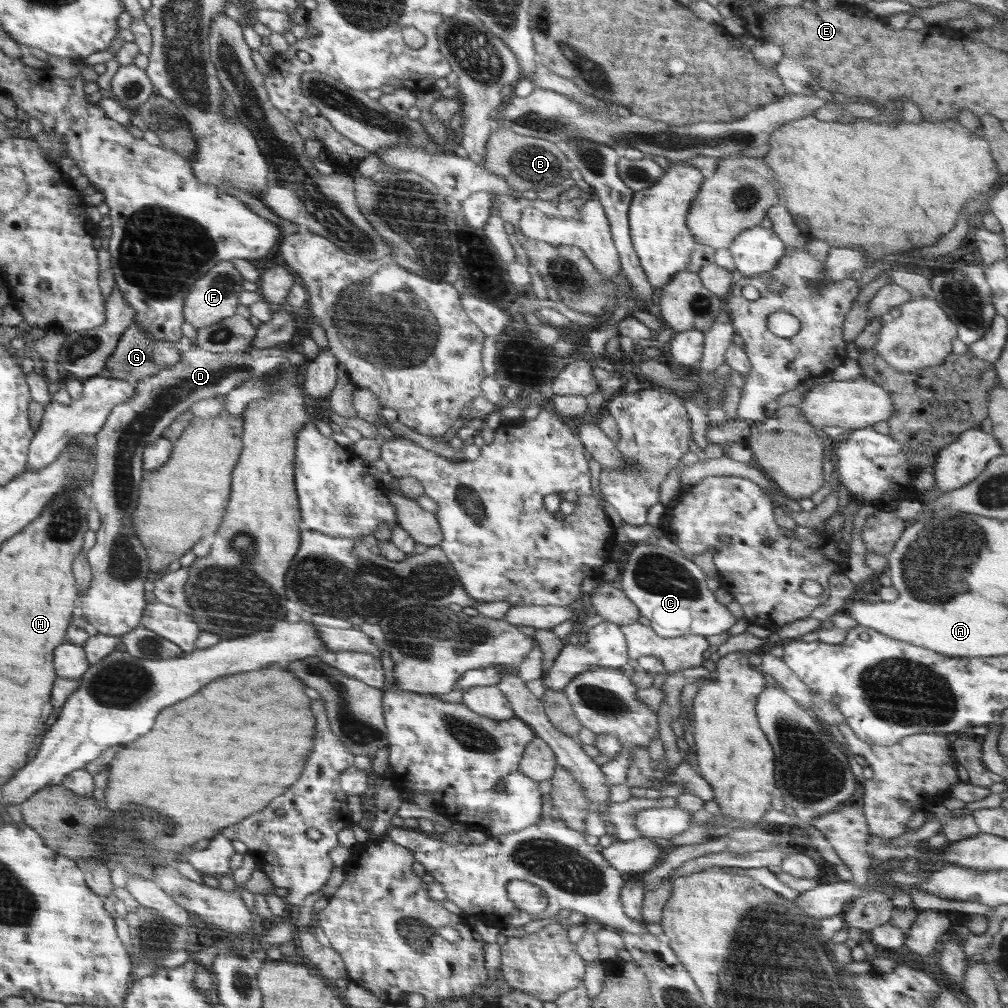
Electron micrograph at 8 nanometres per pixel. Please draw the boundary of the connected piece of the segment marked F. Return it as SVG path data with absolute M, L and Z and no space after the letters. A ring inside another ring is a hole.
M230 260L219 263L194 283L193 290L189 292L185 302L186 322L192 324L196 330L200 330L234 316L234 310L238 306L238 292L242 292L240 288L242 282L244 282L242 276L238 274L238 270Z

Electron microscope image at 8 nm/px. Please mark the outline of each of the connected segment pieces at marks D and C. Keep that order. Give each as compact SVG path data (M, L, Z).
M197 346L181 352L180 360L174 366L134 381L132 398L112 409L104 426L95 434L95 471L88 492L102 525L95 532L96 544L87 552L91 582L79 604L80 616L86 617L100 634L126 635L138 627L142 612L145 612L144 592L147 591L144 580L150 572L149 556L146 556L142 540L134 534L132 514L140 498L146 445L161 438L170 423L194 403L214 395L224 396L242 381L267 374L280 364L292 364L304 371L309 363L304 353L279 346L221 353L205 351Z
M646 542L630 546L628 562L622 567L619 579L624 595L650 620L650 626L660 638L714 636L736 624L736 617L708 589L702 569L684 555L674 554L660 545Z

